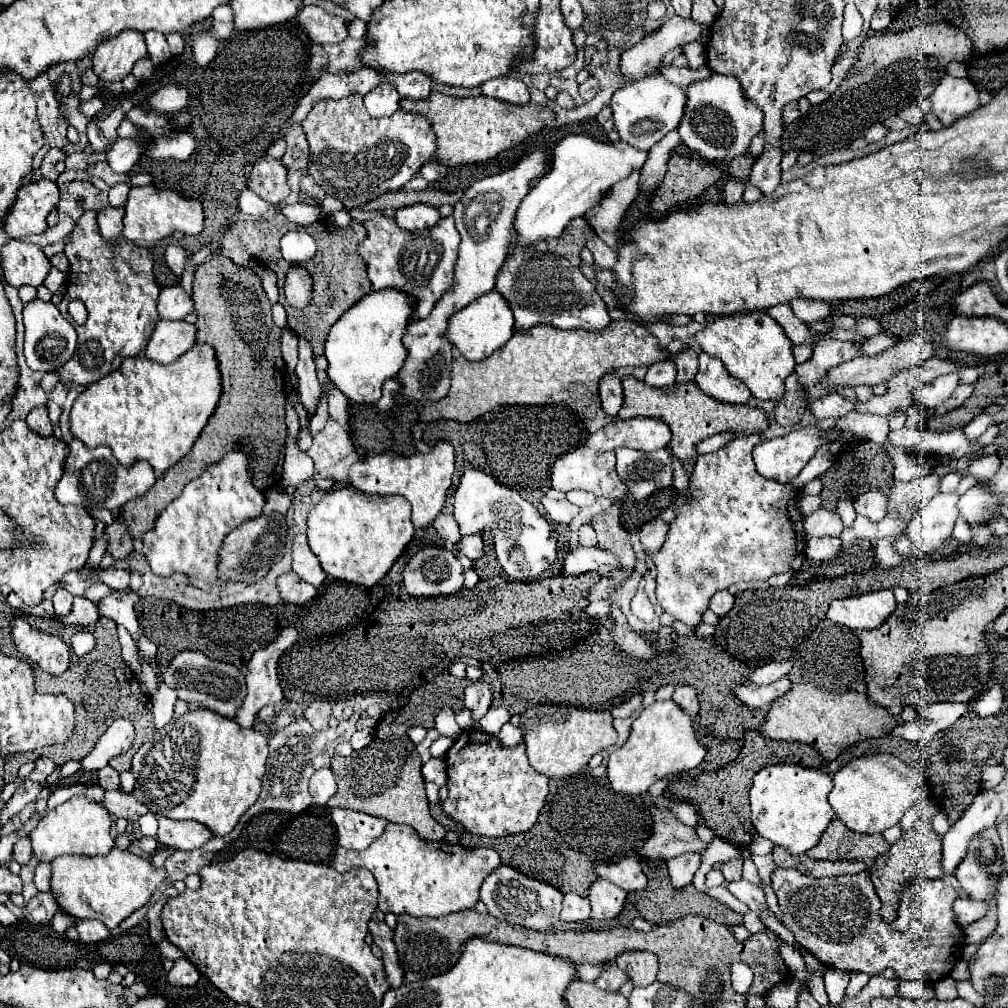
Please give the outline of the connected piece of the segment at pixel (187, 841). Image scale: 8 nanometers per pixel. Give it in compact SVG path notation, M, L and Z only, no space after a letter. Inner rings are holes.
M159 816L159 832L155 836L157 840L157 848L153 850L151 856L155 856L159 850L167 852L167 850L195 850L201 848L213 834L209 830L205 830L205 826L201 826L199 822L193 820L169 820Z

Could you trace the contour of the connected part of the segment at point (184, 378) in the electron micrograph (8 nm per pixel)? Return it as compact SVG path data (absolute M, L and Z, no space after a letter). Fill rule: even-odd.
M195 344L173 364L159 364L145 356L125 358L125 362L113 374L87 386L73 404L71 410L71 432L77 440L87 446L109 446L113 456L129 466L135 460L147 460L155 474L163 474L167 468L177 464L193 446L209 416L213 414L221 396L221 372L215 350L209 344Z

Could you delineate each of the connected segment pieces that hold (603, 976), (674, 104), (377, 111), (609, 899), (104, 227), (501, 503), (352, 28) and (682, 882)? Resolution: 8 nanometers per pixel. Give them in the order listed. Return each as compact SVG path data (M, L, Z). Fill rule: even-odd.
M605 964L603 972L595 980L595 984L601 990L619 990L623 986L623 982L627 982L627 980L629 980L627 974L623 970L619 970L617 964Z
M651 74L649 78L641 78L637 82L621 86L611 98L611 110L621 140L637 150L647 152L667 132L679 126L685 114L685 90L681 86L673 86L671 82L667 82L665 78L661 78L661 74Z
M379 82L369 94L365 94L365 108L369 116L381 118L393 114L399 108L399 100L401 96L391 82Z
M597 880L591 886L589 900L591 900L591 916L597 920L613 920L623 910L627 892L615 886L609 880Z
M107 206L105 210L99 212L97 216L97 222L99 222L99 230L101 234L109 240L113 238L121 238L121 230L123 230L123 206L121 208L113 208L113 206Z
M477 468L465 470L455 492L455 518L461 536L481 534L491 528L497 542L498 561L512 580L537 580L557 560L557 532L541 512L533 512L533 504L519 496L519 492L499 484Z
M355 18L348 22L349 36L352 38L363 38L367 31L367 23Z
M685 852L681 856L667 860L671 884L675 888L683 888L683 886L691 884L695 872L699 870L699 864L701 864L701 860L699 860L699 854L695 854L695 852Z

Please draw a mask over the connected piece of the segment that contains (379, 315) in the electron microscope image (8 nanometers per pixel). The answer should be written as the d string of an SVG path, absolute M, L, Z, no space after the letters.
M381 290L381 292L371 292L361 302L351 306L329 330L327 342L325 342L325 358L327 358L327 376L331 384L341 390L349 402L353 404L373 404L381 398L381 386L387 378L393 378L407 356L407 350L403 348L403 332L409 326L409 314L413 312L415 300L399 290Z

